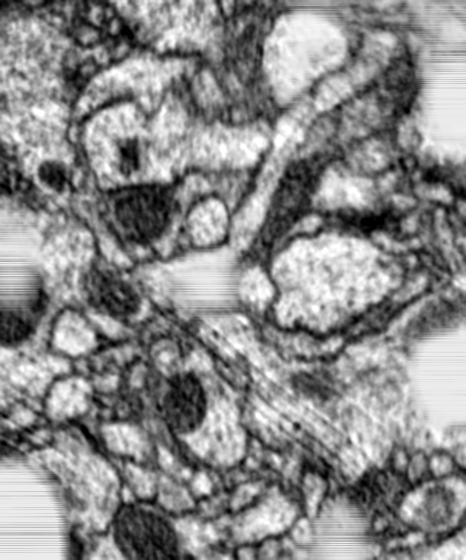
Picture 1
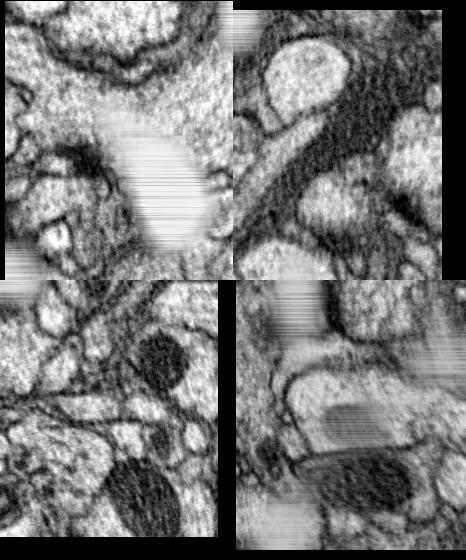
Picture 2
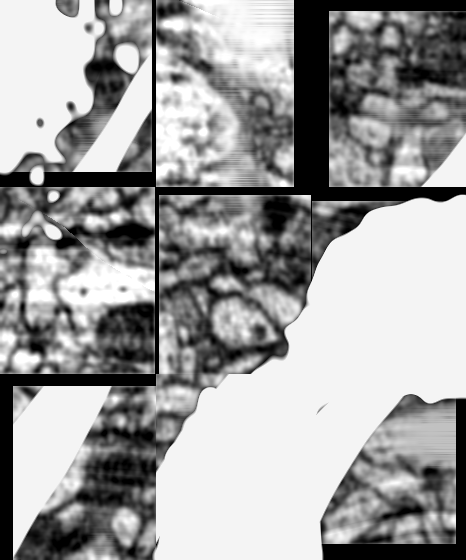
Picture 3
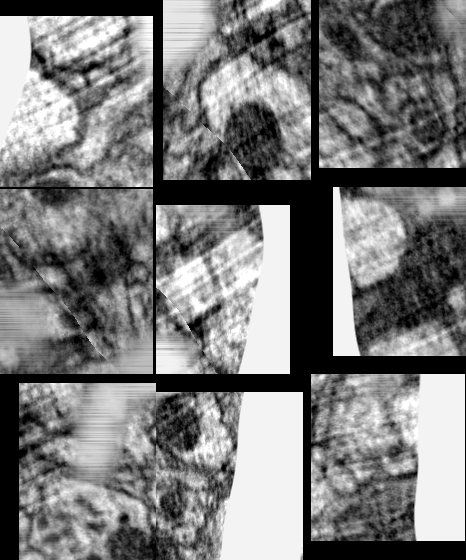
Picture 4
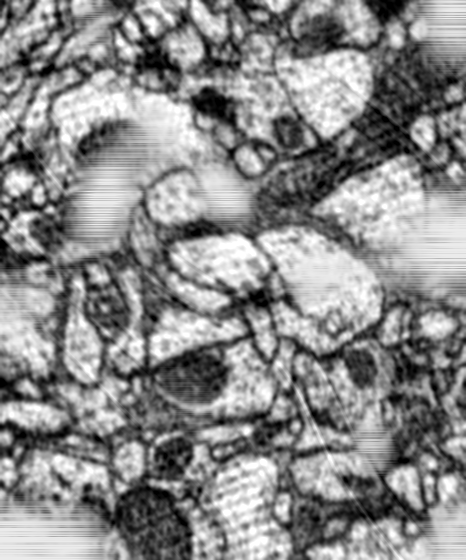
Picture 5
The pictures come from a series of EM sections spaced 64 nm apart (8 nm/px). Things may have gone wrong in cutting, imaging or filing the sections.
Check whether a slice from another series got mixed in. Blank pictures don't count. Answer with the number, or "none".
none

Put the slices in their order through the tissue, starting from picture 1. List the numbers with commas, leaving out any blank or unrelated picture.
1, 2, 4, 5, 3

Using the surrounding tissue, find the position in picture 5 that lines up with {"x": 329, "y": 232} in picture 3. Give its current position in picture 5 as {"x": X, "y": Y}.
{"x": 158, "y": 386}

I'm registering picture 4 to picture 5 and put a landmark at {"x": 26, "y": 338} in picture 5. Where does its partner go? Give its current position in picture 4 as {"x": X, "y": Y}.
{"x": 340, "y": 155}

